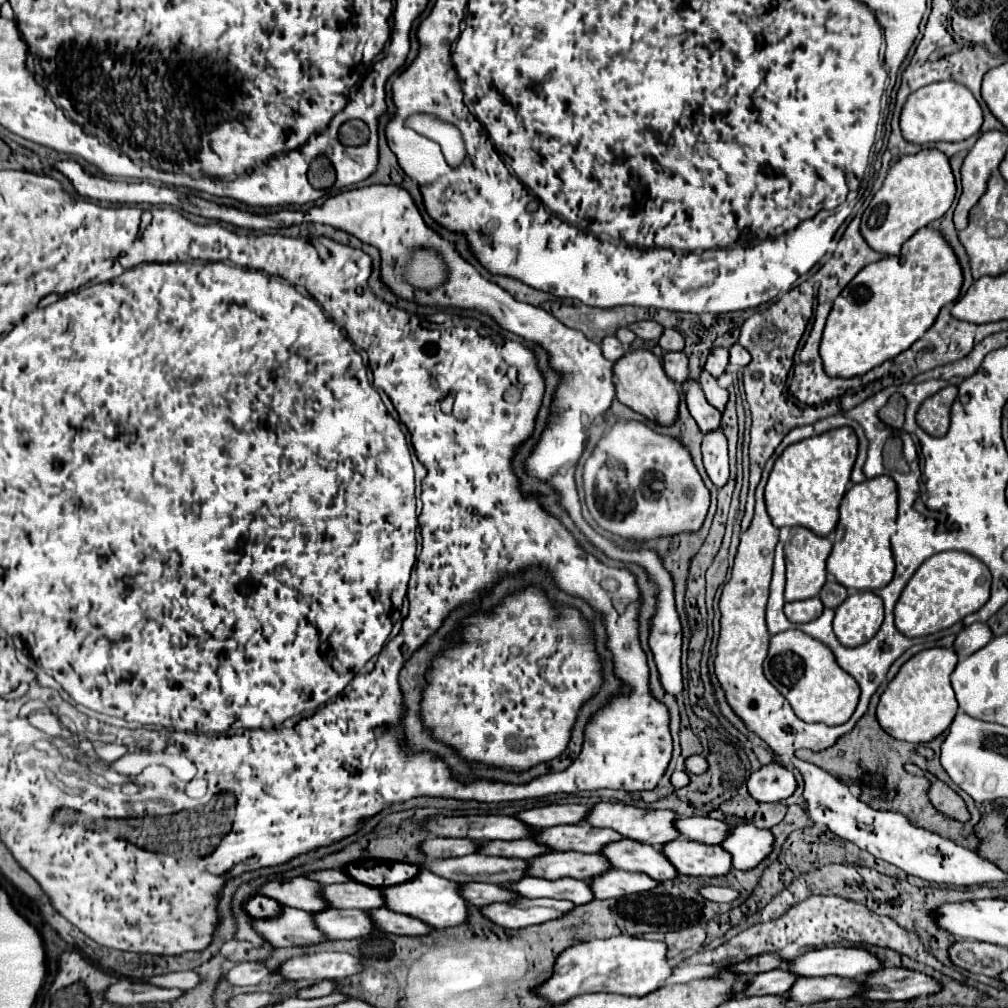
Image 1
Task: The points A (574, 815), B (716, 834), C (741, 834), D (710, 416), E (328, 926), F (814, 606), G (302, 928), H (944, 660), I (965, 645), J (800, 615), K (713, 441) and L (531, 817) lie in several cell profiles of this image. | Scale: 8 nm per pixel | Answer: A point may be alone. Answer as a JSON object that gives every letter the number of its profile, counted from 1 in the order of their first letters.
{"A":1,"B":2,"C":3,"D":4,"E":5,"F":6,"G":7,"H":8,"I":9,"J":6,"K":10,"L":1}

